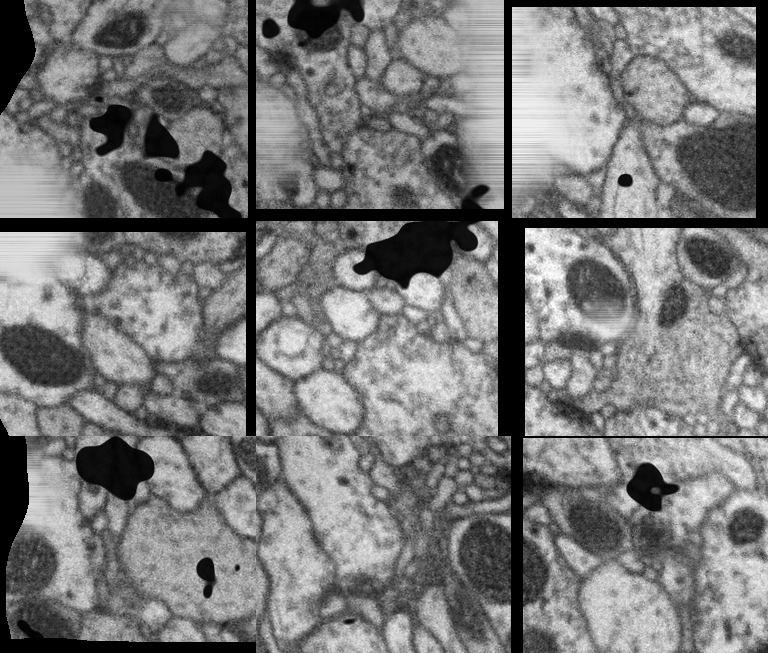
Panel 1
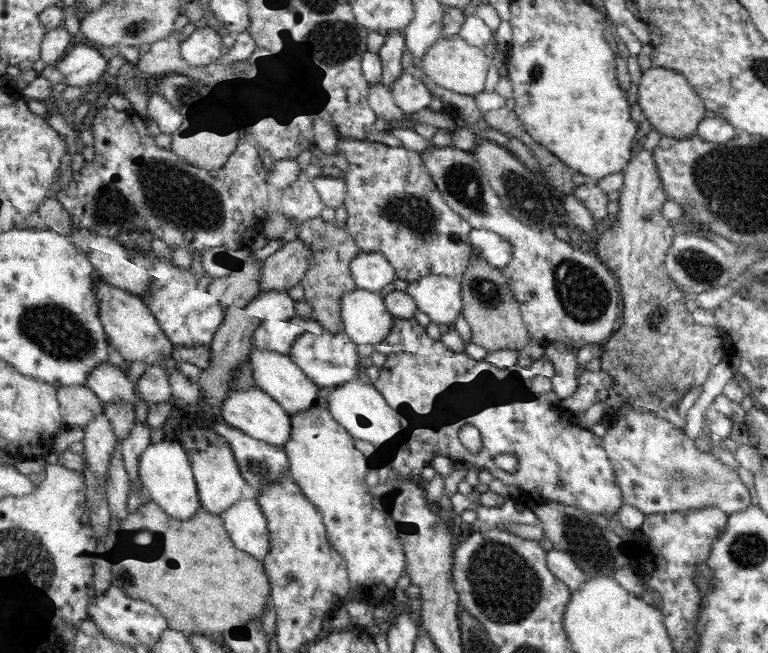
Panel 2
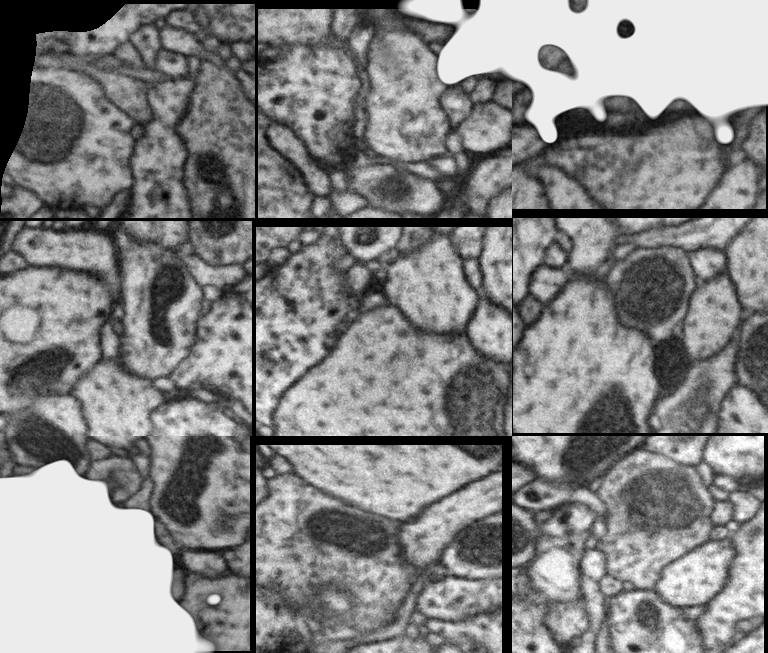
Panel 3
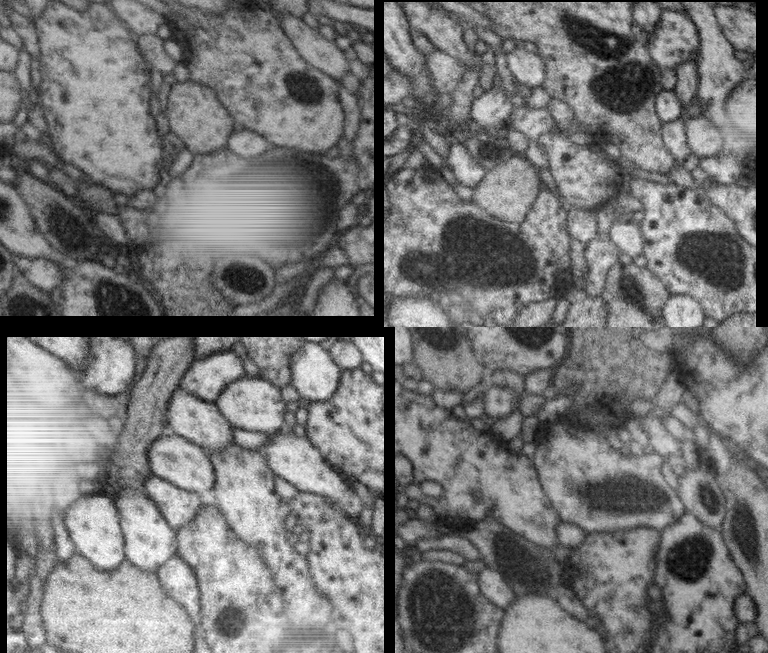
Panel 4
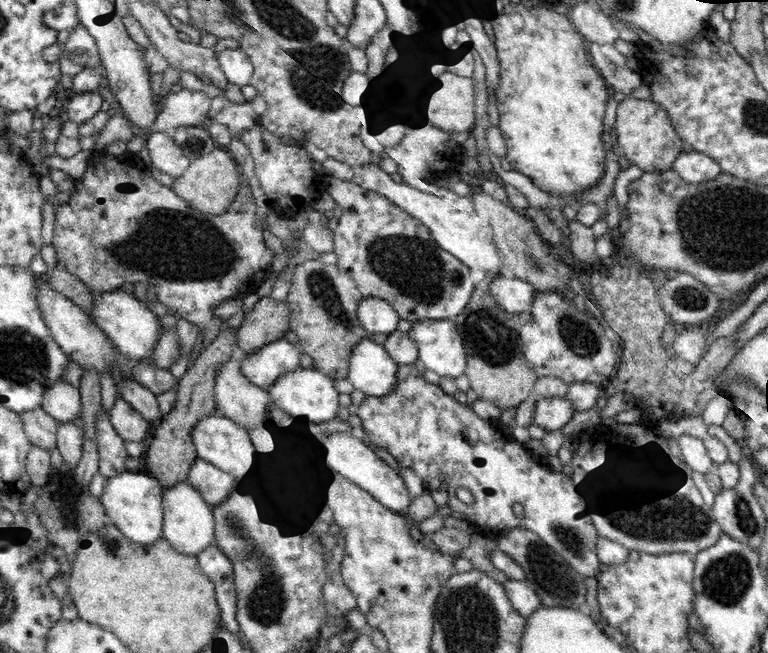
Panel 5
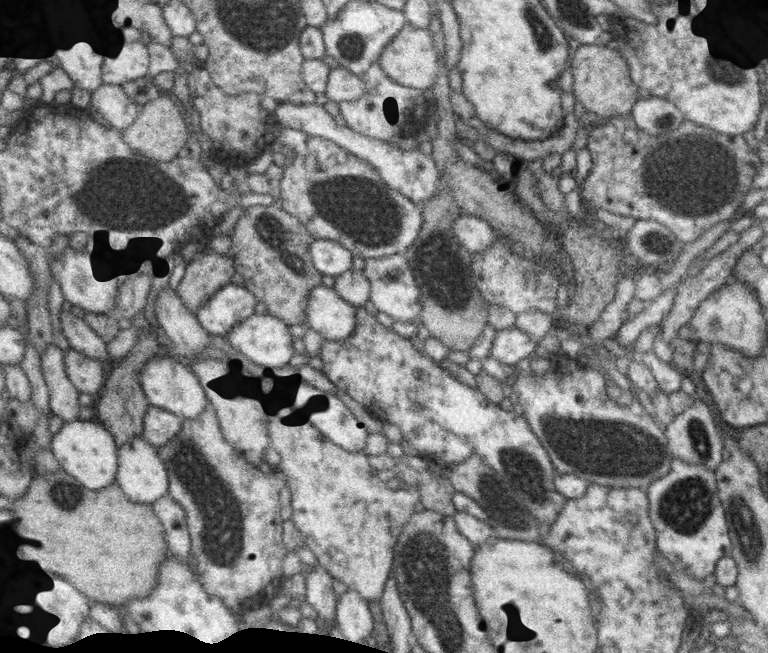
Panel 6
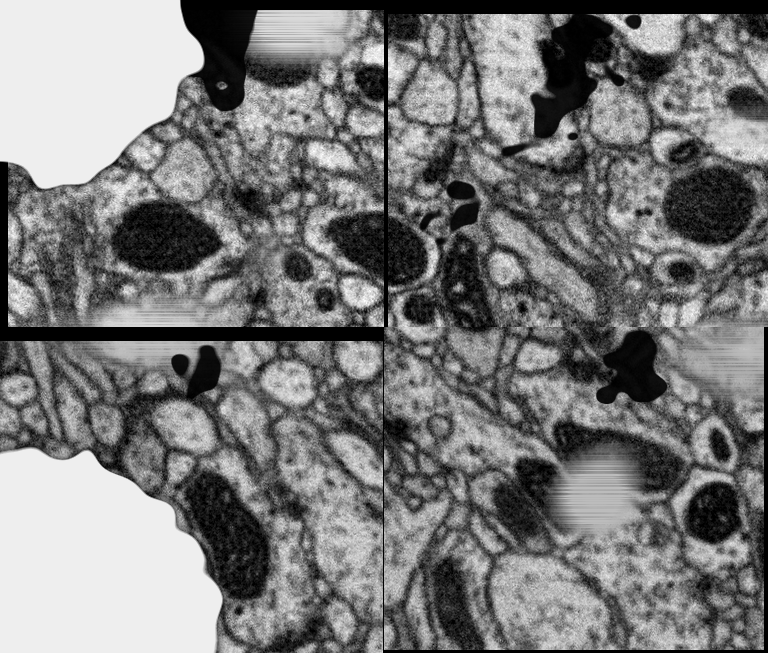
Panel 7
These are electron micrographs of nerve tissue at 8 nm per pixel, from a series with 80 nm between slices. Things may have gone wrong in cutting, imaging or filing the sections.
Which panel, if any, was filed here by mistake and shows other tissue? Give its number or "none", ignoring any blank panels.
3

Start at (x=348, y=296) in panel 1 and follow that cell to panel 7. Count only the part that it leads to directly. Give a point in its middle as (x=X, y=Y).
(x=360, y=360)

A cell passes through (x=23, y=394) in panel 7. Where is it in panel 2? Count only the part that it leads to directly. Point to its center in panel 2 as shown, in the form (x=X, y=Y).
(x=108, y=381)

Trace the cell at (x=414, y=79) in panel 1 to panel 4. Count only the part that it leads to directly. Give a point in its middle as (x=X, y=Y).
(x=703, y=139)

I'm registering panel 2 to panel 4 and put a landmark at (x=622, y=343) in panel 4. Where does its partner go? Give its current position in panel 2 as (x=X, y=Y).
(x=674, y=317)

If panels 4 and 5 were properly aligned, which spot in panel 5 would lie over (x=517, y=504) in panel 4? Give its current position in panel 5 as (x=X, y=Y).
(x=555, y=520)

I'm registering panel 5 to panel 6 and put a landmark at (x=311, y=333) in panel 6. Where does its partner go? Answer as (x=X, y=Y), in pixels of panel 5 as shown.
(x=360, y=391)

